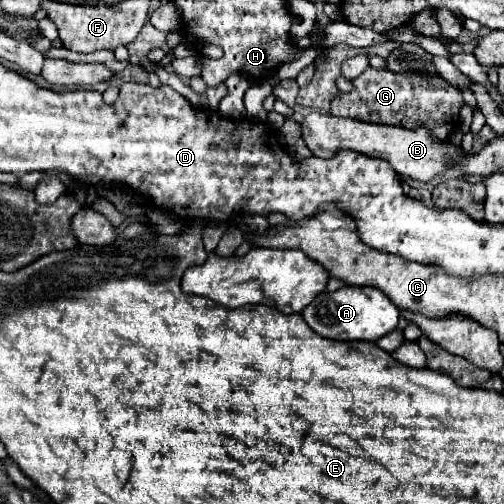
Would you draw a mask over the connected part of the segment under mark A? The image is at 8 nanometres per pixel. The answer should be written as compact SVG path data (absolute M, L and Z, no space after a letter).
M344 285L334 293L320 293L302 311L306 323L322 337L340 341L372 341L376 343L384 335L392 333L398 325L400 311L394 303L380 291L372 287L350 287Z

